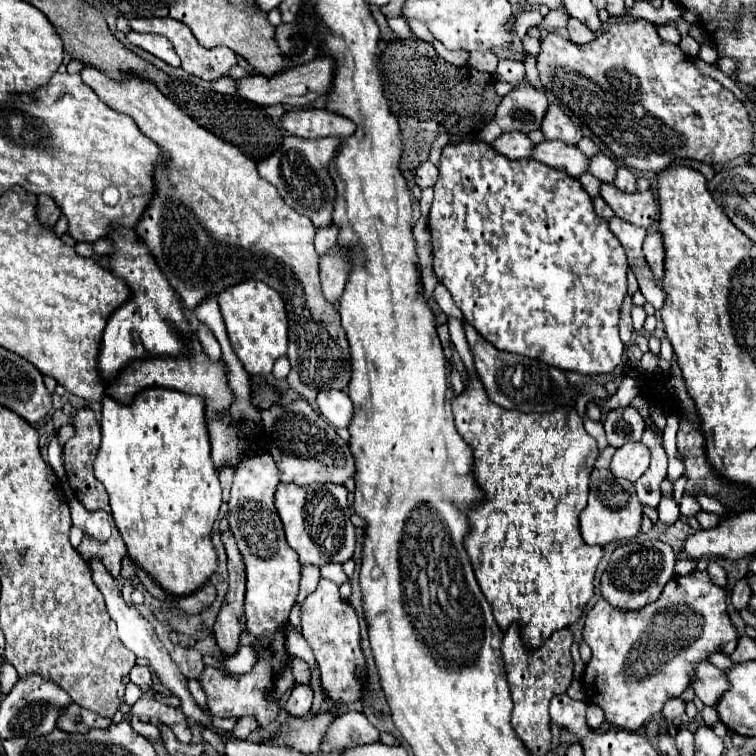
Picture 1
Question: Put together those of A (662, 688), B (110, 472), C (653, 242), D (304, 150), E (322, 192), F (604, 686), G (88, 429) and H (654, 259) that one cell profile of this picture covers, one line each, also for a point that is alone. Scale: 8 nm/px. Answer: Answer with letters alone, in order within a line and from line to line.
A F
B
C H
D E
G

